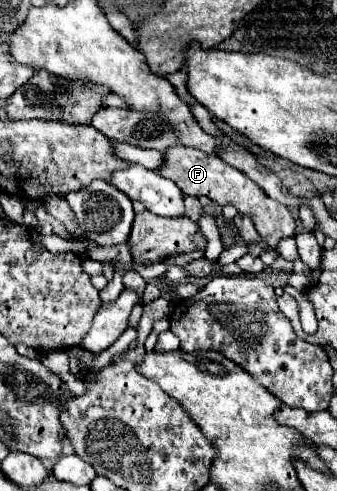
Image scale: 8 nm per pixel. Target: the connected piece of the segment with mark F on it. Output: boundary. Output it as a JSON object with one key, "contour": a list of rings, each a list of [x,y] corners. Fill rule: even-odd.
{"contour":[[[174,145],[172,149],[164,151],[162,165],[156,169],[162,177],[172,179],[186,195],[196,195],[196,197],[210,197],[218,205],[234,205],[240,215],[248,215],[260,233],[260,237],[270,243],[272,247],[278,245],[280,239],[284,237],[294,237],[296,231],[296,221],[290,213],[288,207],[276,203],[270,199],[250,177],[246,177],[242,171],[230,167],[216,155],[208,155],[204,151],[188,149],[184,145]]]}

